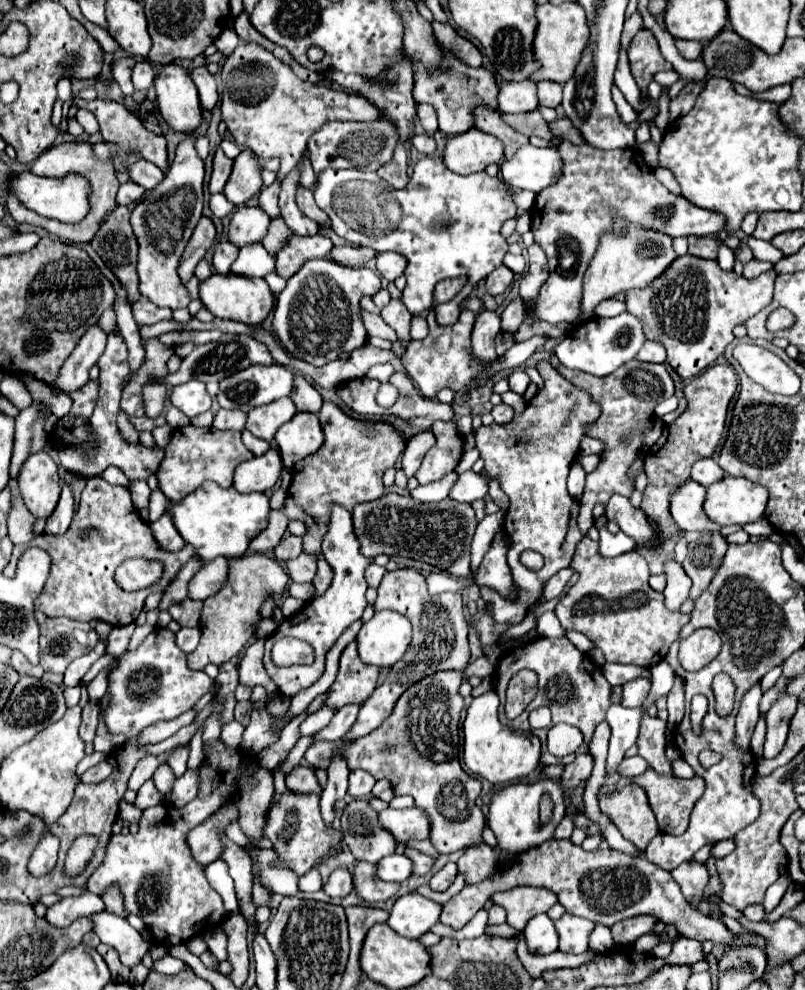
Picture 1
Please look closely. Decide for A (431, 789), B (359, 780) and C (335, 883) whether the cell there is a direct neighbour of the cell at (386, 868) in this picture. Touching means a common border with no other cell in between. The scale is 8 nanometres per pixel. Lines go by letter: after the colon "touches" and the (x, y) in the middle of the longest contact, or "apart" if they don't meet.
A: apart
B: apart
C: apart

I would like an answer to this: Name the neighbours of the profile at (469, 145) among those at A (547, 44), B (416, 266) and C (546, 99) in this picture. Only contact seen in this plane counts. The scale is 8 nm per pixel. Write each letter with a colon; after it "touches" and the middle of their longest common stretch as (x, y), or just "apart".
A: apart
B: touches (459, 173)
C: apart

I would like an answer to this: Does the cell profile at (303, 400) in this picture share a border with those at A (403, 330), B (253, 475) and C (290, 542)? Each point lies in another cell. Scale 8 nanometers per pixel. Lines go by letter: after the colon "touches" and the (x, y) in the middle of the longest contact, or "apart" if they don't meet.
A: apart
B: apart
C: apart

